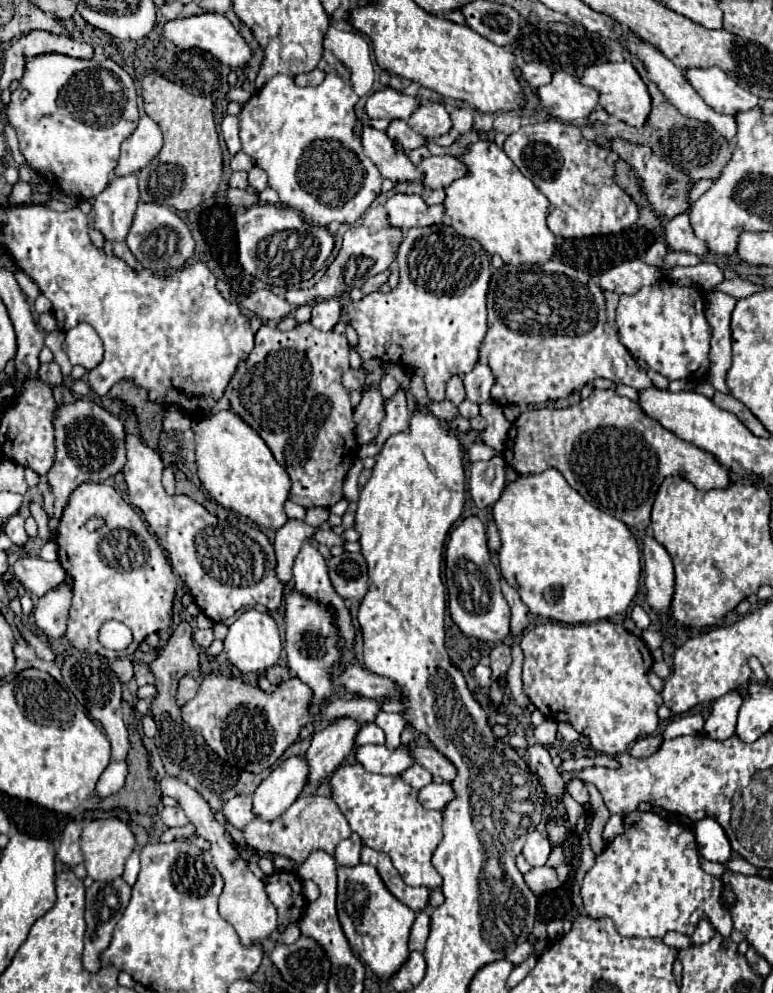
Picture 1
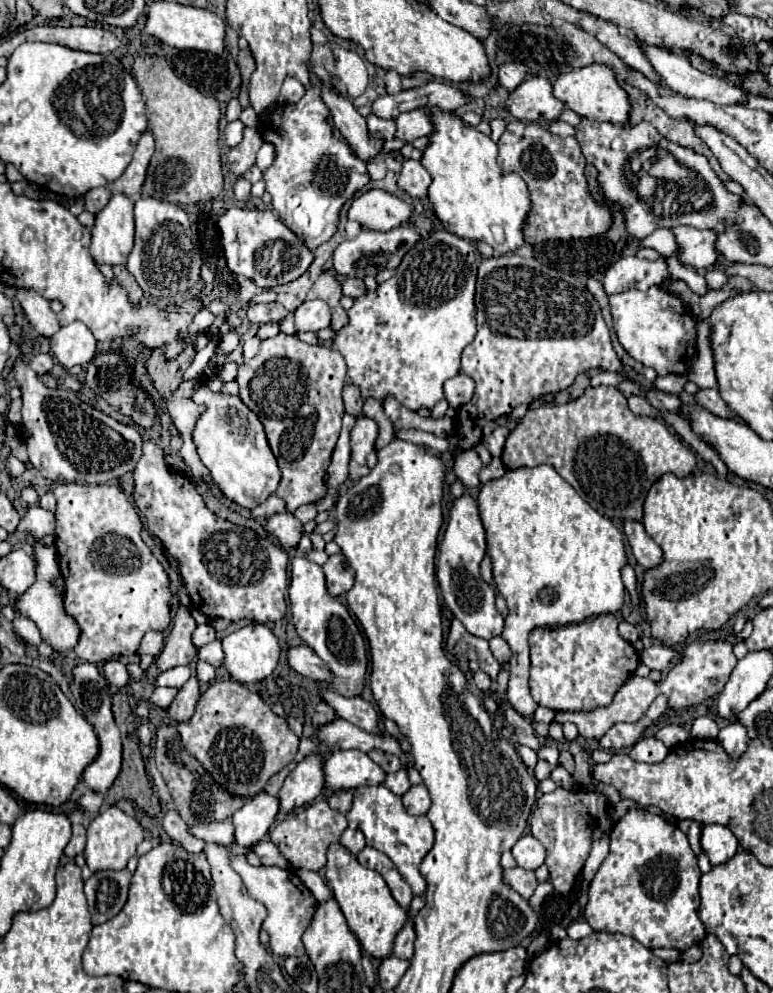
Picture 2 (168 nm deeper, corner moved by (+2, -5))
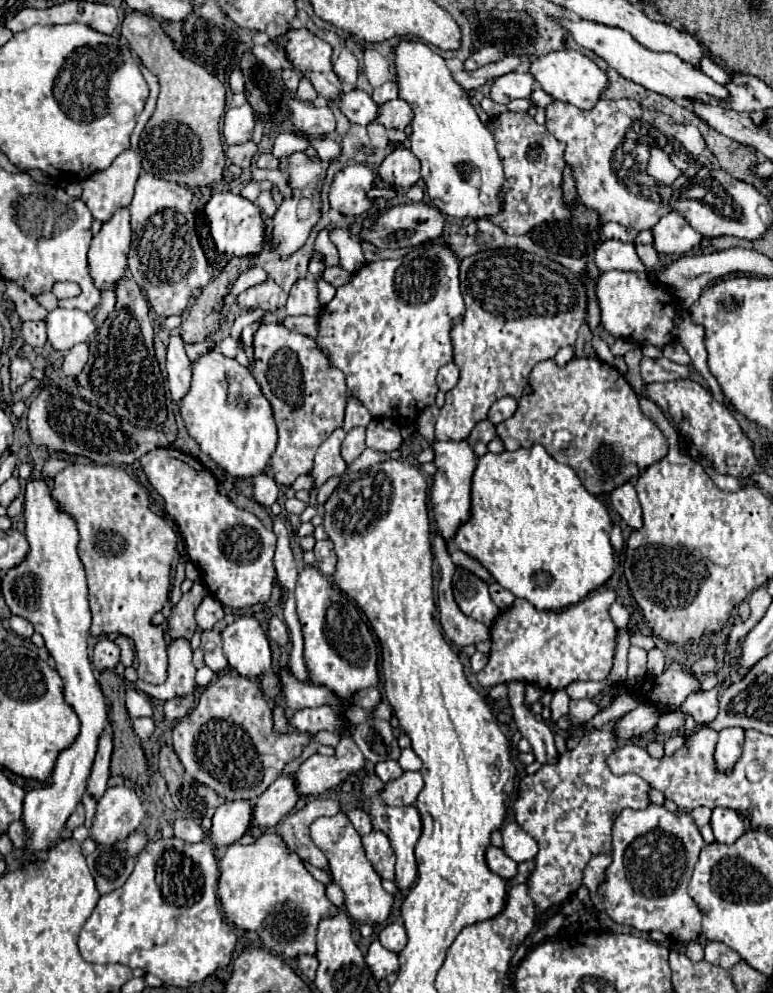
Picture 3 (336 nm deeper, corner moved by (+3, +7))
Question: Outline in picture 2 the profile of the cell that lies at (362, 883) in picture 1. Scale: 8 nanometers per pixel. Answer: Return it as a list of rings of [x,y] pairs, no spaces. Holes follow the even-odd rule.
[[[330,845],[328,851],[328,865],[326,865],[326,879],[328,885],[346,917],[346,923],[350,927],[350,931],[356,935],[356,939],[362,945],[362,951],[378,961],[392,957],[392,949],[394,949],[394,939],[398,935],[398,931],[404,927],[408,915],[406,911],[396,903],[396,899],[392,897],[386,881],[382,879],[382,875],[378,875],[376,871],[362,867],[356,857],[350,857],[350,863],[344,869],[336,869],[334,865],[334,847]]]

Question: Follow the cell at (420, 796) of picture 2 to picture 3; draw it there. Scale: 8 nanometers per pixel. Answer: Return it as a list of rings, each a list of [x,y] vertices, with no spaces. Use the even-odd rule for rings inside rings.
[[[405,771],[401,777],[385,783],[379,797],[385,805],[413,805],[423,787],[423,777],[419,771]]]

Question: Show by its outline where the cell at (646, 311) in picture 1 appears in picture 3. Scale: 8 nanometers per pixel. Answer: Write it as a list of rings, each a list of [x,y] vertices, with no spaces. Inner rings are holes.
[[[607,271],[601,273],[597,281],[597,301],[601,309],[601,325],[615,339],[623,337],[639,345],[665,347],[673,341],[673,317],[675,317],[675,299],[663,287],[653,285],[647,273],[625,273],[625,271]]]

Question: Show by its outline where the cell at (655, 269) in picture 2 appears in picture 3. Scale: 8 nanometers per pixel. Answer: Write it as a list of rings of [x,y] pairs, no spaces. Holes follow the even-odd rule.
[[[605,239],[597,245],[595,265],[601,271],[611,271],[611,269],[637,271],[637,273],[645,271],[645,265],[637,257],[633,243],[625,243],[619,239]]]

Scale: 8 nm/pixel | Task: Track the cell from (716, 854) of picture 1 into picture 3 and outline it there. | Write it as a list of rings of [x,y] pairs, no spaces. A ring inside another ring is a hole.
[[[717,807],[717,809],[713,809],[711,827],[715,833],[715,841],[735,843],[745,833],[745,819],[733,809]]]

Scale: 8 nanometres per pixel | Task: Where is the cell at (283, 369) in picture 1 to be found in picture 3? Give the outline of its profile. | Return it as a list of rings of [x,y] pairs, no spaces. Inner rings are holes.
[[[279,323],[261,325],[255,333],[253,347],[257,361],[251,373],[273,405],[279,429],[279,441],[271,455],[269,471],[279,485],[289,487],[299,475],[313,469],[317,447],[343,425],[347,405],[345,375],[329,367],[327,355],[317,347],[315,339],[289,331]]]

